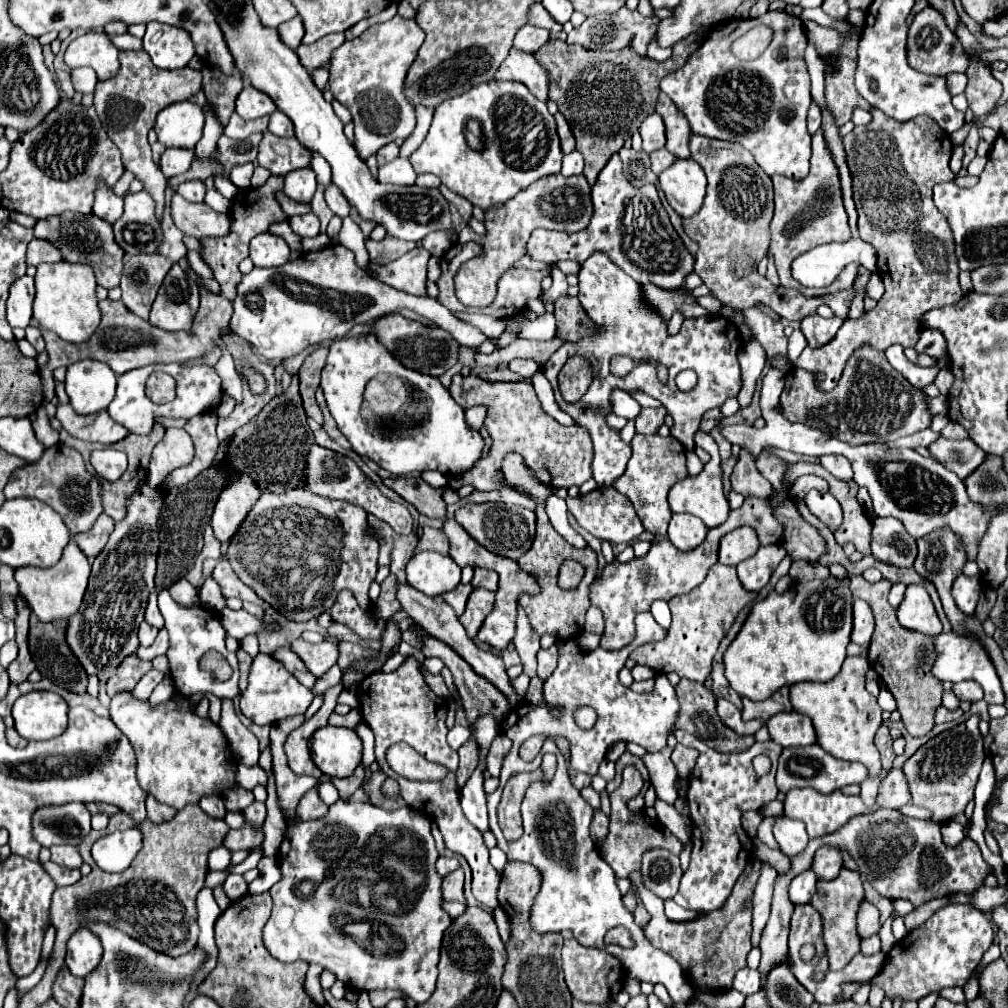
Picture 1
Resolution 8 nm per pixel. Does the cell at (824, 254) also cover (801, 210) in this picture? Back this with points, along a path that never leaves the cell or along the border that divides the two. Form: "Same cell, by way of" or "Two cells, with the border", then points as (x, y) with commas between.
Two cells, with the border (796, 260), (798, 255), (802, 255), (802, 253), (806, 253), (806, 251), (810, 251), (818, 245), (849, 241)

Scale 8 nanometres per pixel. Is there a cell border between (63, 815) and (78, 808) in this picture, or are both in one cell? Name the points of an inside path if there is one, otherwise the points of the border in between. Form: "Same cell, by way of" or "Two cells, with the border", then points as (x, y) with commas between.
Same cell, by way of (69, 811)

